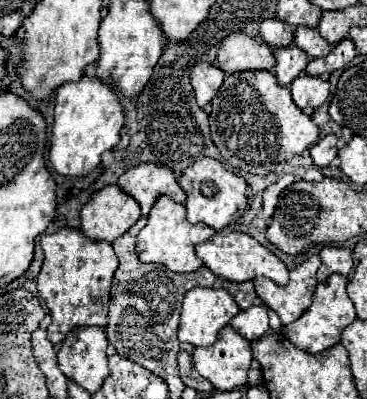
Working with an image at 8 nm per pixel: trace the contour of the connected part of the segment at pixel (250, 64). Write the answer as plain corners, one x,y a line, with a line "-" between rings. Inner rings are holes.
234,32
220,44
216,62
216,66
226,74
244,70
272,70
274,54
260,38
250,38
244,32

